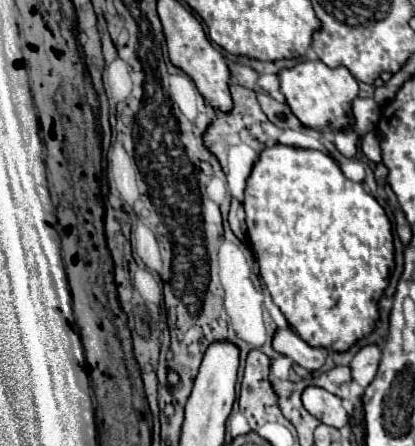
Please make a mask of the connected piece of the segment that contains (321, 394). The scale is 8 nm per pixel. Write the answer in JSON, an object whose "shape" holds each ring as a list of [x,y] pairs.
{"shape":[[[308,387],[302,393],[302,403],[314,417],[318,417],[322,423],[326,423],[330,427],[342,429],[344,425],[348,425],[350,417],[346,413],[346,409],[342,407],[340,397],[328,393],[326,389]]]}

